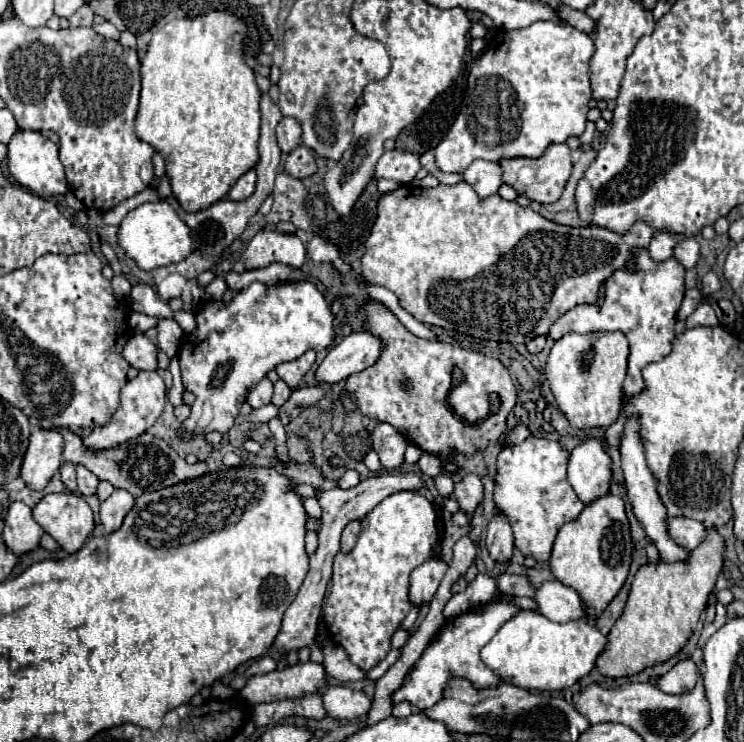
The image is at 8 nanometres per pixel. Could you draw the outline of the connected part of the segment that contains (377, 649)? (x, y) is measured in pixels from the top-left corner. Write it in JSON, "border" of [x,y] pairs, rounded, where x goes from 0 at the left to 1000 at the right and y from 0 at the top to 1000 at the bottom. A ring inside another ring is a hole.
{"border":[[[531,663],[509,677],[493,695],[485,701],[485,720],[477,739],[466,747],[453,747],[448,760],[448,779],[445,779],[445,798],[437,806],[434,833],[437,844],[445,852],[448,863],[464,873],[472,892],[485,903],[499,903],[507,898],[520,879],[526,876],[526,857],[544,836],[547,825],[552,822],[552,811],[547,811],[547,790],[550,774],[574,757],[582,747],[582,736],[587,733],[587,690],[585,682],[560,663]]]}

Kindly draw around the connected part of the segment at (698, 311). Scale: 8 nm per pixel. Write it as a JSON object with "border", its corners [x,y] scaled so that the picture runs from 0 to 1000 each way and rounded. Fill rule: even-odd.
{"border":[[[940,410],[934,415],[934,420],[929,426],[923,426],[921,437],[923,437],[923,442],[934,442],[934,439],[964,439],[966,431],[961,426],[961,418],[953,410]]]}

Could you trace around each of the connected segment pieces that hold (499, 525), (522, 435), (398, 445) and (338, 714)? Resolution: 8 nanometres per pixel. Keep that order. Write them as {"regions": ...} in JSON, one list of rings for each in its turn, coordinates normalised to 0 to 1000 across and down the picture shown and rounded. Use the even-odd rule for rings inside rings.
{"regions":[[[[665,693],[657,712],[655,712],[655,725],[652,725],[657,749],[663,757],[684,757],[690,747],[690,717],[679,695]]],[[[692,574],[684,585],[681,585],[681,590],[679,590],[679,601],[687,601],[687,598],[698,598],[698,596],[703,596],[708,588],[711,588],[714,582],[706,577],[706,574]]],[[[515,569],[501,580],[501,606],[507,609],[512,625],[526,633],[526,628],[542,628],[547,593],[528,574]]],[[[442,925],[434,933],[434,951],[440,965],[450,970],[477,970],[496,960],[499,943],[488,933],[466,925]]]]}

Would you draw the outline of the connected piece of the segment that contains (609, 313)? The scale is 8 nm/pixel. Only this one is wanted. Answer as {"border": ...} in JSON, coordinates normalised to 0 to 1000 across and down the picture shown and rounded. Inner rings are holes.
{"border":[[[856,337],[856,356],[851,364],[829,364],[813,383],[813,402],[808,410],[781,410],[757,423],[741,442],[738,453],[751,458],[765,447],[789,450],[789,447],[837,447],[845,458],[848,477],[845,477],[845,499],[837,518],[840,531],[856,531],[867,523],[862,499],[870,488],[886,488],[902,474],[902,464],[907,456],[905,439],[910,418],[921,399],[921,361],[907,350],[899,348],[894,353],[875,350],[872,340]]]}

